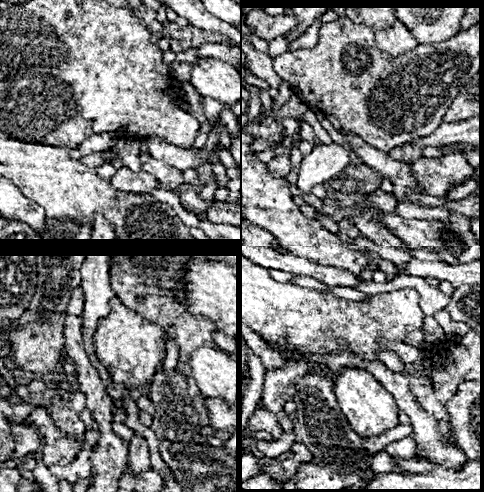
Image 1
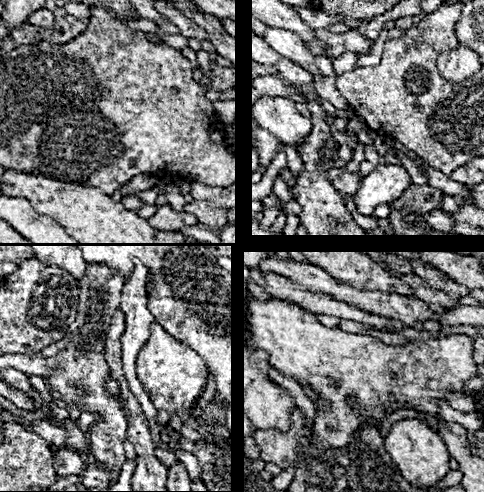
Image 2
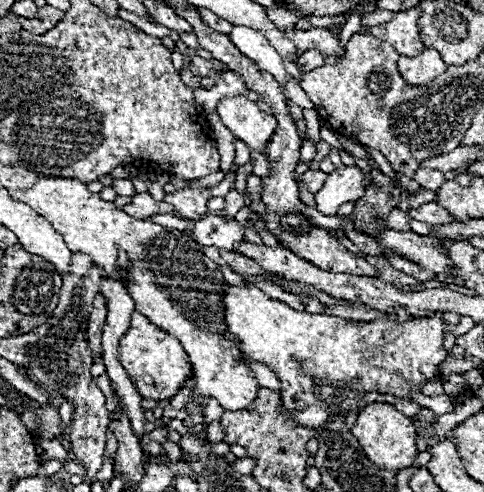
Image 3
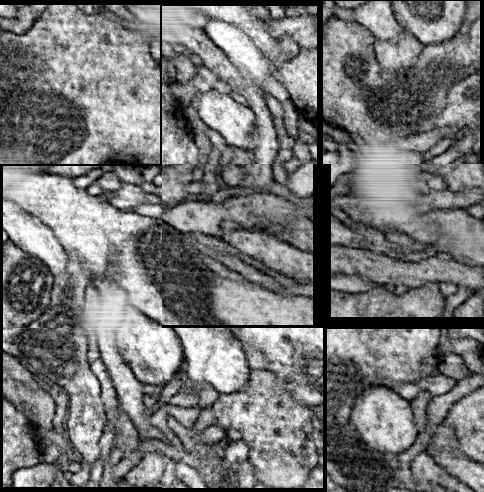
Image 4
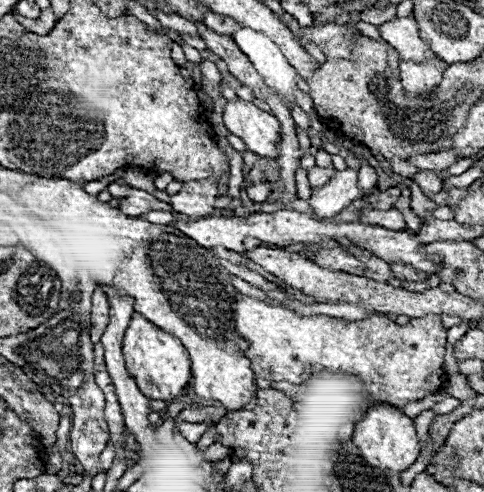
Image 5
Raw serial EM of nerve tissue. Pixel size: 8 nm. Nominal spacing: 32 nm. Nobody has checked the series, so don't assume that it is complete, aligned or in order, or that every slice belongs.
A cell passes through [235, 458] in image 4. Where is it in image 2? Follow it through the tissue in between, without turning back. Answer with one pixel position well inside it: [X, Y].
[282, 482]

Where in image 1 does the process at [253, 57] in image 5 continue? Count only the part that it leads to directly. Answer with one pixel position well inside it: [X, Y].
[224, 8]

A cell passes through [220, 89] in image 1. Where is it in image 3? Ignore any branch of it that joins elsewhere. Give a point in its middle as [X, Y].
[241, 114]

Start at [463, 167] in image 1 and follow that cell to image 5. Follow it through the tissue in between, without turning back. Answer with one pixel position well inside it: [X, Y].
[474, 206]

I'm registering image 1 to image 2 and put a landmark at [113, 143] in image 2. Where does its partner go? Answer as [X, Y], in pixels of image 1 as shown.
[72, 103]

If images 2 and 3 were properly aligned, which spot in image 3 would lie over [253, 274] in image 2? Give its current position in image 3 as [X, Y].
[222, 255]

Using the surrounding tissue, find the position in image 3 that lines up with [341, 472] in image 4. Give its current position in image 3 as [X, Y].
[341, 488]

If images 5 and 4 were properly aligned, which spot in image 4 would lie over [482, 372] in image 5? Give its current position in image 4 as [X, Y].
[477, 351]

